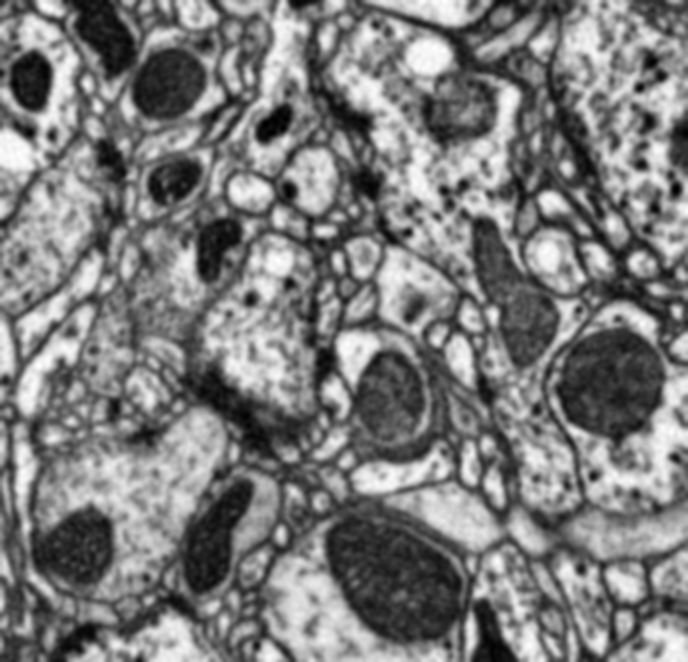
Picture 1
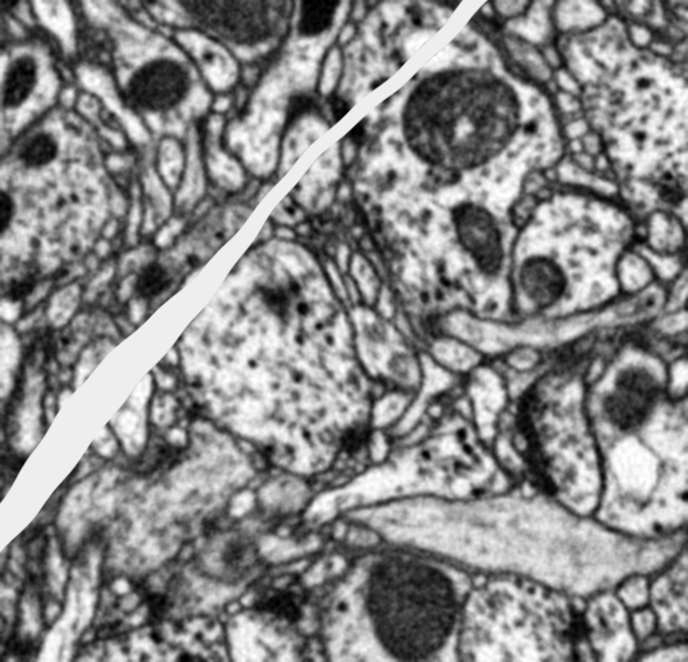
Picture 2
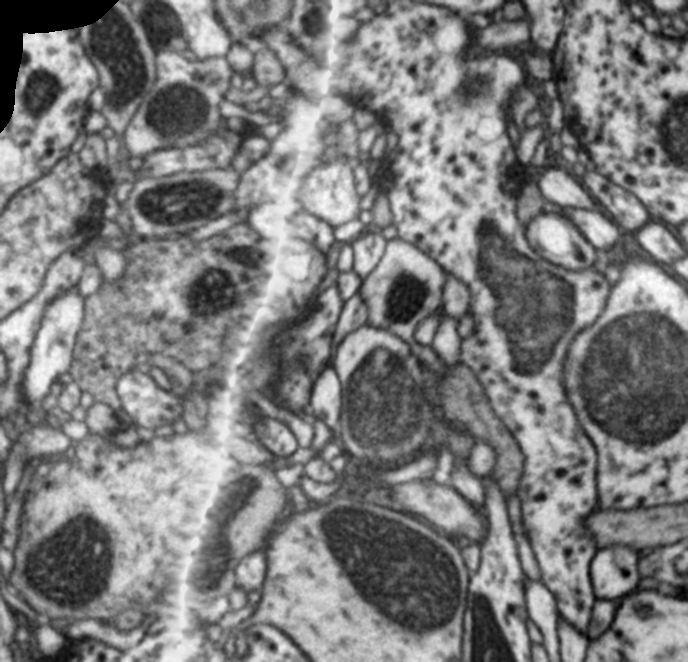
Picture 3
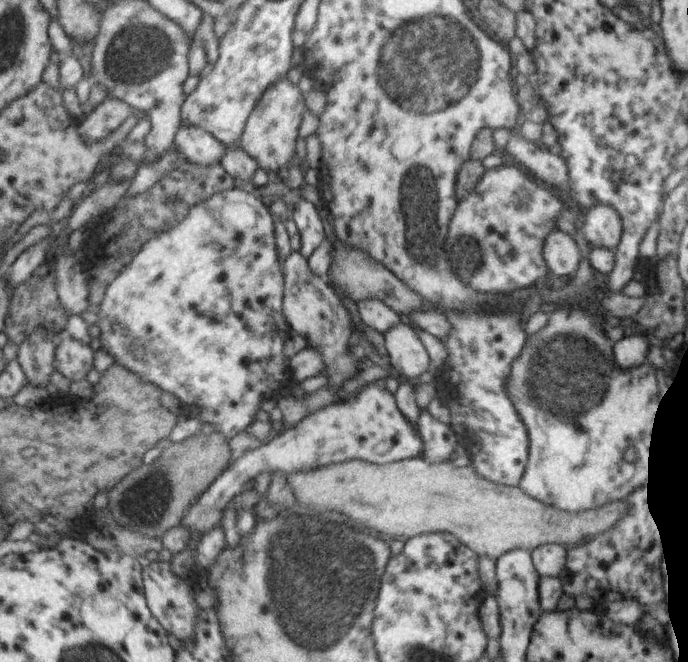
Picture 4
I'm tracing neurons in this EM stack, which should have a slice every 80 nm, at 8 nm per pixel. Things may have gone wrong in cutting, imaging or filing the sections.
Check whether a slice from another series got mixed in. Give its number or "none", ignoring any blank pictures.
none

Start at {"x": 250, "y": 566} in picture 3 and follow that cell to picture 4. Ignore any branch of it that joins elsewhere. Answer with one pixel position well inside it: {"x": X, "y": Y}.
{"x": 372, "y": 428}

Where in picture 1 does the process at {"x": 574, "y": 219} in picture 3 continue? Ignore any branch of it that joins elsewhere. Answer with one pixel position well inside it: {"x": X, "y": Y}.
{"x": 600, "y": 263}

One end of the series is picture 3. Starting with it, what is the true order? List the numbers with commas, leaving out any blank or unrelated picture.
3, 1, 4, 2

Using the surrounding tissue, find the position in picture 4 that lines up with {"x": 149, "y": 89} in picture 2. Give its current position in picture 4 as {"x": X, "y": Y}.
{"x": 127, "y": 59}

